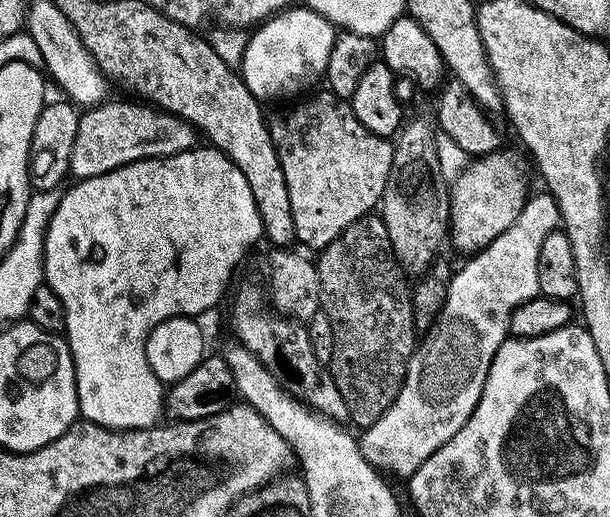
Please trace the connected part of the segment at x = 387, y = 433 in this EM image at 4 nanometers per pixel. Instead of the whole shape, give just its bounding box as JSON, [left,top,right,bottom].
[359,190,561,478]

